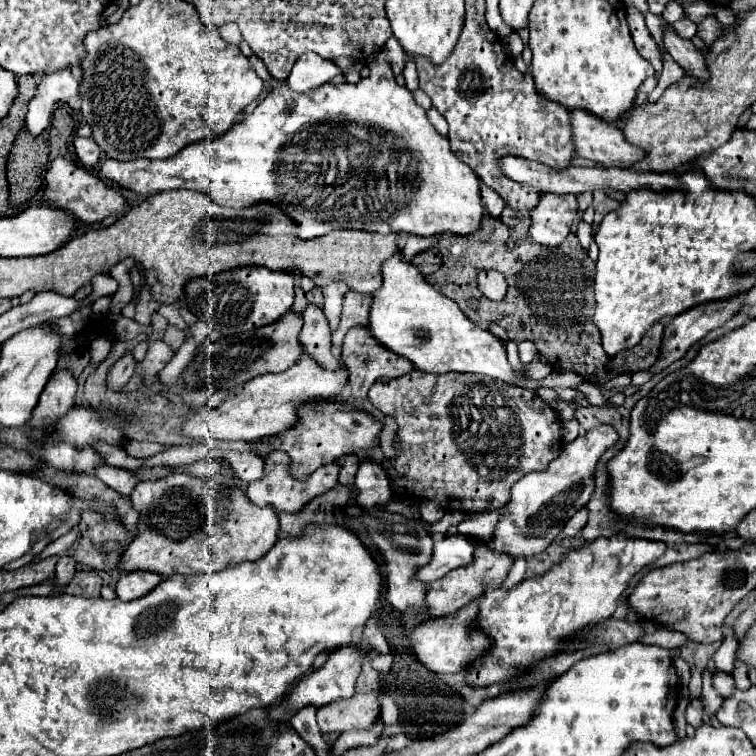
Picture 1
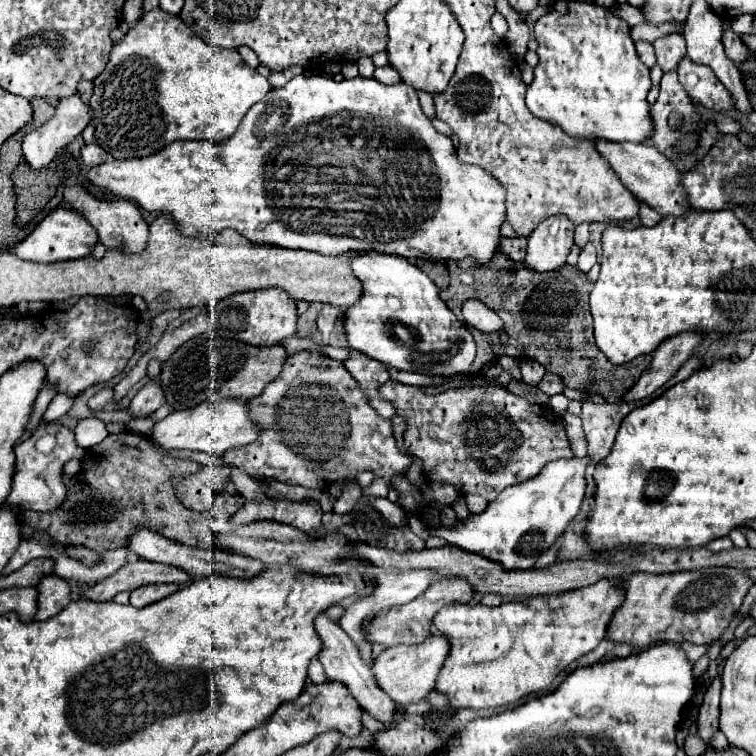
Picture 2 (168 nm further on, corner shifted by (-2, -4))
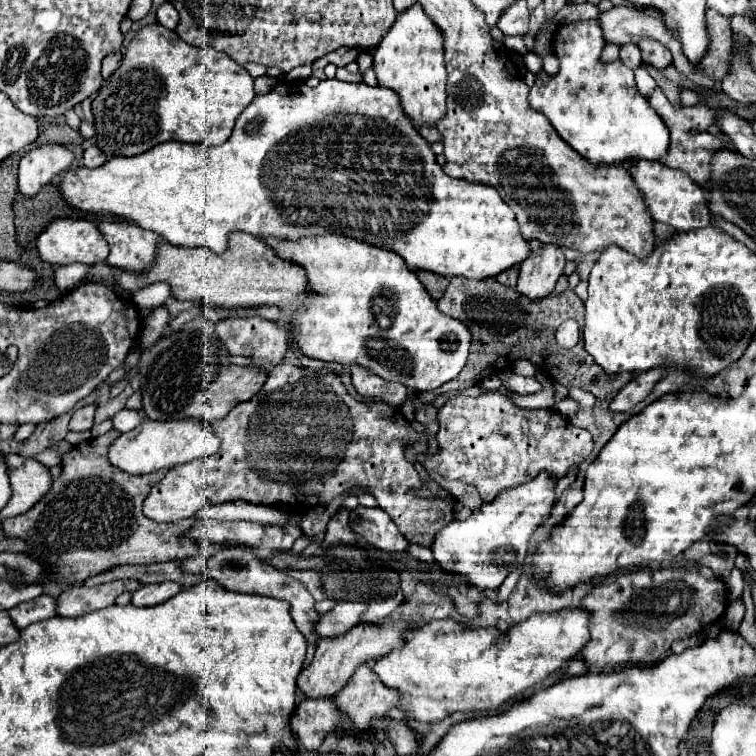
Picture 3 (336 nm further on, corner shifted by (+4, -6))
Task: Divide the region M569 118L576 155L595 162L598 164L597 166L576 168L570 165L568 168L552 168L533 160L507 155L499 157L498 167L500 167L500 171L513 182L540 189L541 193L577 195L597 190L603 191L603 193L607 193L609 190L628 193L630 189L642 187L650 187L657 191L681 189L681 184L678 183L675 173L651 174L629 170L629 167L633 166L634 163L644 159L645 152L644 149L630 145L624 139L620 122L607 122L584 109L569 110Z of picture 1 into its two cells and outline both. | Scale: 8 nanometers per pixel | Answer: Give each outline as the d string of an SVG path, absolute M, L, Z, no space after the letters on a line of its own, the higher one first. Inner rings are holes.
M584 109L569 110L569 118L575 153L578 157L587 158L602 167L617 167L622 170L629 169L634 163L644 159L644 149L630 145L624 139L620 122L607 122Z
M501 156L498 160L498 167L507 178L513 182L523 186L532 186L532 188L540 189L541 193L549 192L553 194L581 194L587 191L603 191L607 193L609 190L618 190L622 193L630 192L630 189L650 187L657 191L667 189L681 189L681 184L676 179L676 174L651 174L637 173L634 170L620 169L617 167L606 168L601 165L592 168L579 167L570 165L568 168L552 168L533 160L520 158L518 156Z

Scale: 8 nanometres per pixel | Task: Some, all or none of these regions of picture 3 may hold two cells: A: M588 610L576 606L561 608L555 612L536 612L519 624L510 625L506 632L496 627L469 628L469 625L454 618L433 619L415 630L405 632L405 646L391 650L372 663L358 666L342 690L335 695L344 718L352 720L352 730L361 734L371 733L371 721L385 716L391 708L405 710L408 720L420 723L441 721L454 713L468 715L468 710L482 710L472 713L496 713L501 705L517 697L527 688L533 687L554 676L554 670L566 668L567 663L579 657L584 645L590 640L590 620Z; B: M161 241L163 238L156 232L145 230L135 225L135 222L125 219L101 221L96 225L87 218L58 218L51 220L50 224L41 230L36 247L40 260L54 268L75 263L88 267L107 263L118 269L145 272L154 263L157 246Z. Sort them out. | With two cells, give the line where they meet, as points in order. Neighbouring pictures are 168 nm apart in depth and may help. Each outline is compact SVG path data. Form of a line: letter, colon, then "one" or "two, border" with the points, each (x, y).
A: two, border (372, 663), (370, 667), (377, 677), (401, 694), (399, 706)
B: two, border (98, 225), (98, 230), (109, 248), (105, 262)

